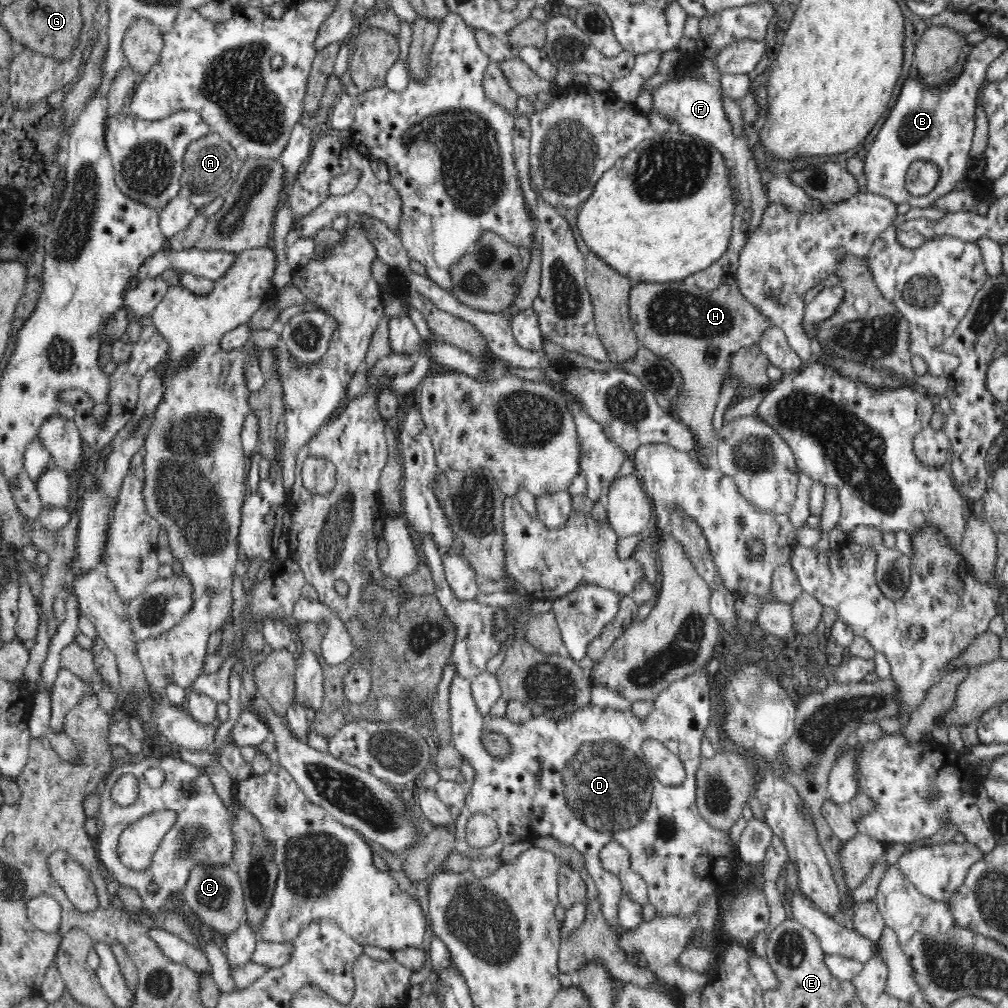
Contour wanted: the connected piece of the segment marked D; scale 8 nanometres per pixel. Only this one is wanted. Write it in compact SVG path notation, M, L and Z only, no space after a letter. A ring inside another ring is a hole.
M696 671L695 673L689 674L686 678L682 680L677 680L667 686L658 695L658 698L652 702L653 708L651 712L644 718L640 719L632 713L632 711L617 711L616 709L607 709L600 707L598 705L585 705L584 708L578 709L576 712L569 714L566 718L560 718L560 720L554 720L551 716L536 717L533 716L530 720L522 723L510 722L506 719L506 728L504 728L504 720L502 720L502 726L498 726L498 730L493 730L493 726L486 724L488 716L482 716L482 712L478 710L476 703L474 703L474 697L472 697L472 687L471 681L465 679L464 677L455 676L449 688L449 709L451 710L451 730L452 730L452 744L455 749L472 764L474 768L474 784L472 788L468 788L470 792L466 794L465 804L459 810L457 825L455 826L456 840L454 849L459 853L470 852L470 854L486 854L486 856L493 857L499 853L503 854L505 847L515 844L515 843L533 843L538 837L549 836L558 840L563 846L572 846L575 850L578 850L585 859L587 863L587 870L592 880L595 882L597 888L597 895L599 901L602 904L603 918L606 919L607 925L615 926L619 924L618 910L620 902L620 894L622 893L621 882L618 876L613 872L606 870L602 866L602 861L600 859L600 854L606 845L610 842L615 841L618 845L621 845L630 856L630 867L634 869L647 884L648 896L647 900L649 904L656 907L657 916L680 916L684 920L686 918L697 917L695 911L697 905L706 901L711 896L722 896L725 891L732 886L732 878L734 878L734 868L738 864L736 859L736 851L738 850L738 843L733 844L729 838L729 832L715 830L715 828L710 825L706 820L702 819L700 812L698 811L696 805L696 782L695 775L698 772L699 762L701 761L700 753L700 742L702 742L702 737L704 736L704 730L707 726L711 724L711 718L713 716L713 705L712 705L712 690L710 690L710 677L708 673L701 671ZM490 728L492 731L498 731L498 733L504 733L510 741L510 754L504 758L496 758L492 756L482 744L481 732L484 729ZM646 740L657 740L666 746L670 752L674 753L682 761L685 769L686 779L680 785L662 785L662 782L658 781L658 778L654 775L652 768L648 767L647 761L645 760L645 754L642 752L642 746ZM481 813L490 816L499 828L499 838L490 847L485 848L470 848L466 839L466 826L468 816Z

